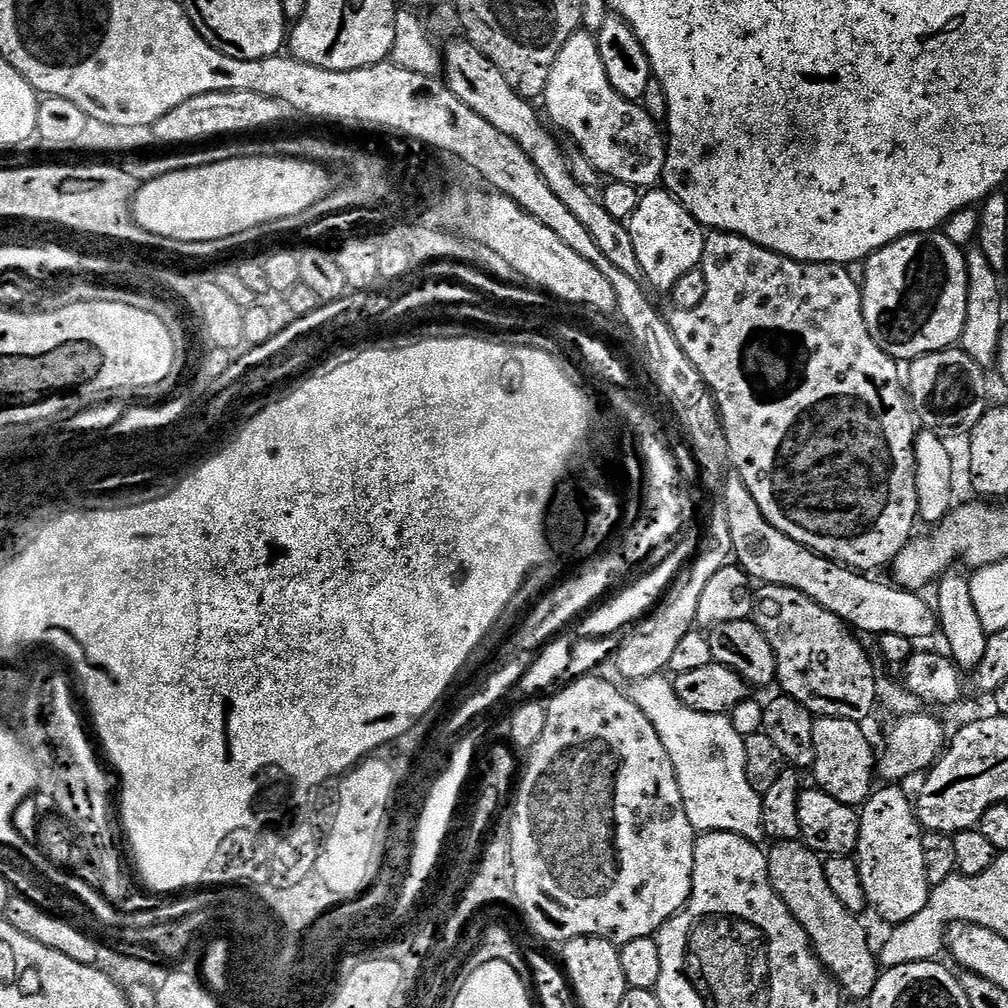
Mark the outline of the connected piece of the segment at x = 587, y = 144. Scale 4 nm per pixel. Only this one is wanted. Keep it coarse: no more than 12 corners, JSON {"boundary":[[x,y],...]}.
{"boundary":[[593,33],[550,70],[547,119],[609,181],[655,189],[668,153]]}

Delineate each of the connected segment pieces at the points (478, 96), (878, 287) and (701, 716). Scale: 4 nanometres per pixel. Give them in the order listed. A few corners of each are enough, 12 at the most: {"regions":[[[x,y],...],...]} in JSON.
{"regions":[[[467,42],[442,80],[522,148],[610,262],[641,283],[634,242],[567,168],[542,116]],[[943,231],[869,256],[866,330],[897,362],[953,347],[966,256]],[[659,674],[631,685],[697,833],[765,839],[744,737]]]}

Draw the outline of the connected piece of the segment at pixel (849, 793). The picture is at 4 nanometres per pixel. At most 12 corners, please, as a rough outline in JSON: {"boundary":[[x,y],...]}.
{"boundary":[[854,720],[814,724],[815,787],[859,809],[878,752]]}

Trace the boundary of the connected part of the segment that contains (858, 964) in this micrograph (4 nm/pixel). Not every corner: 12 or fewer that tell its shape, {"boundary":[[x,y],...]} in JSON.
{"boundary":[[800,840],[766,852],[770,882],[847,995],[882,971],[860,925]]}

